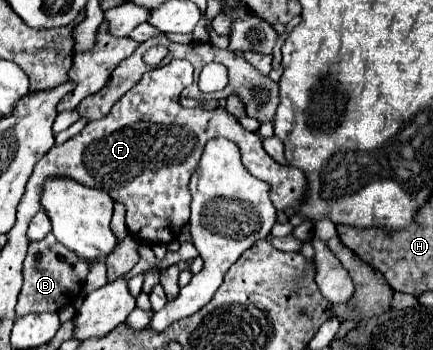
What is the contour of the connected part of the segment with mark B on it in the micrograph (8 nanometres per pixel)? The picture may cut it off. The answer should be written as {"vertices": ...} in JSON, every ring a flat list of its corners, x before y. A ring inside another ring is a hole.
{"vertices":[[47,235,43,241,31,243,27,257,23,261,23,289,17,301,17,317,27,313,61,311,63,307,71,305,83,289,87,273,89,263,67,251,53,235]]}

